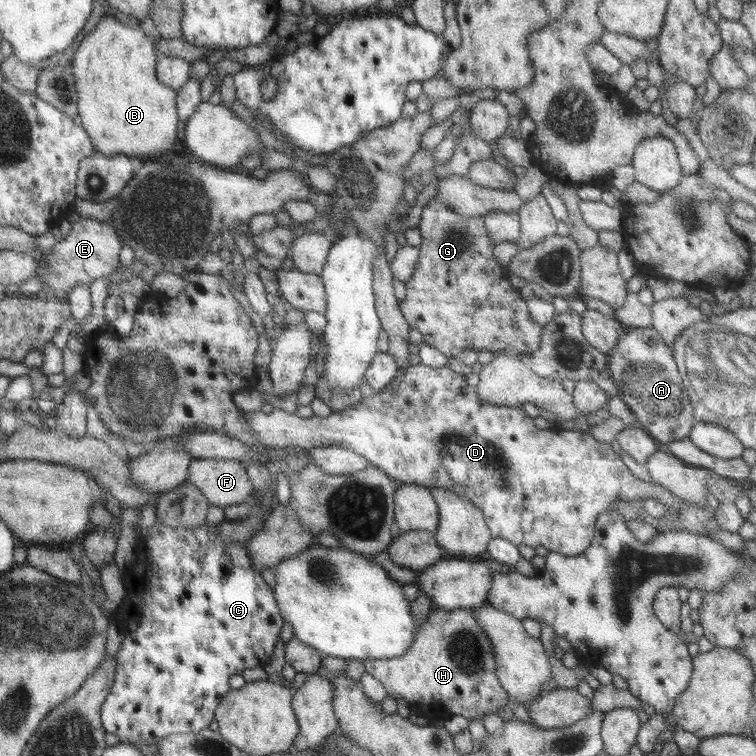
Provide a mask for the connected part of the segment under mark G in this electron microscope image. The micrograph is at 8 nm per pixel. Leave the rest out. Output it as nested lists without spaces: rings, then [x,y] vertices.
[[[432,197],[422,210],[417,229],[422,235],[420,259],[417,261],[414,274],[405,282],[407,294],[399,302],[399,308],[408,324],[419,330],[424,343],[440,350],[447,357],[457,358],[464,350],[490,351],[502,354],[506,348],[518,350],[527,358],[530,353],[541,348],[541,336],[544,327],[528,312],[528,301],[522,297],[522,290],[508,280],[507,268],[495,260],[492,250],[496,244],[490,238],[485,226],[484,216],[465,216],[450,210],[440,198]]]

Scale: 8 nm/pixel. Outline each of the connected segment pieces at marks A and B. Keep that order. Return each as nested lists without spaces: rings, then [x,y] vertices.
[[[654,327],[633,328],[617,341],[617,346],[610,352],[610,370],[613,371],[614,382],[622,385],[624,399],[629,407],[635,412],[637,420],[649,434],[653,436],[663,448],[668,442],[682,440],[692,432],[697,424],[696,415],[693,411],[693,403],[685,387],[685,377],[678,369],[677,359],[674,358],[674,345],[670,346],[662,333]]]
[[[102,18],[92,34],[80,42],[74,60],[70,62],[72,75],[76,77],[78,123],[88,131],[98,153],[109,156],[126,154],[142,163],[170,152],[176,142],[180,128],[177,106],[174,106],[177,90],[164,86],[156,76],[158,52],[153,40],[154,36],[146,36],[143,32],[140,22],[127,25],[115,18]]]

